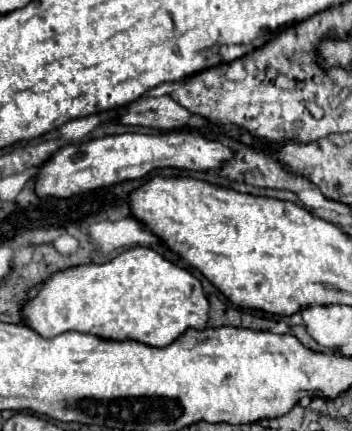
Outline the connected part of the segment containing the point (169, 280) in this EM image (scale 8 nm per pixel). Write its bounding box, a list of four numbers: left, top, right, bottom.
[20,246,208,348]

